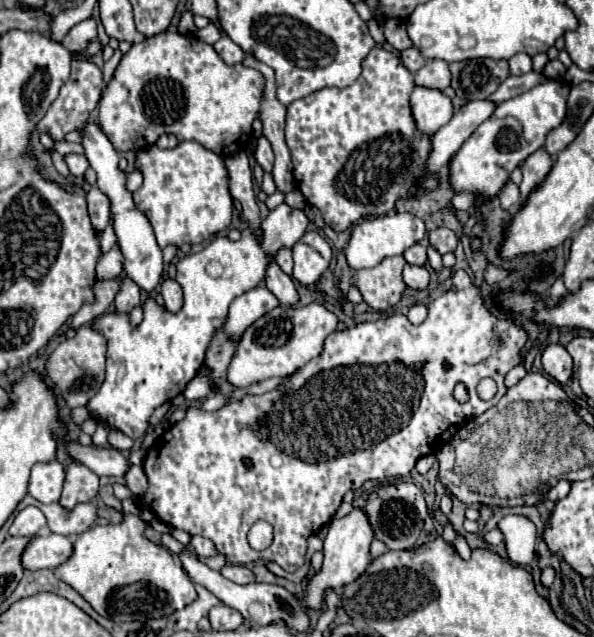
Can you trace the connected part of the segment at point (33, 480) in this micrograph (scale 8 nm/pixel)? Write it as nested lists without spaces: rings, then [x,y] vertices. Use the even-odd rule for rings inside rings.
[[[52,460],[46,464],[38,462],[32,466],[28,494],[32,494],[36,500],[44,504],[50,504],[60,500],[62,484],[64,484],[64,468],[58,460]]]

